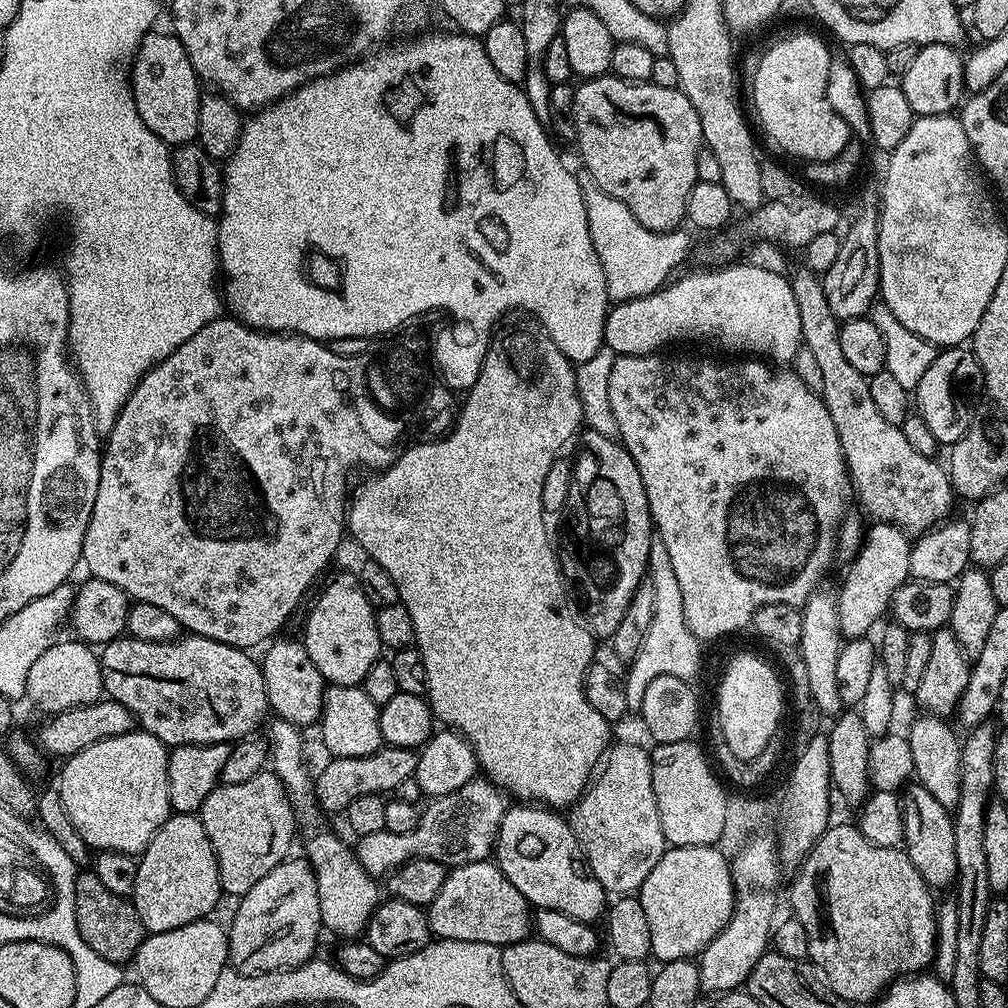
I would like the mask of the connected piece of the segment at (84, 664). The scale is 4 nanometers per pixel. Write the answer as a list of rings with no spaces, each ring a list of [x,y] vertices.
[[[60,640],[30,666],[25,697],[44,714],[55,715],[77,704],[92,704],[101,699],[103,692],[97,653],[83,641]]]

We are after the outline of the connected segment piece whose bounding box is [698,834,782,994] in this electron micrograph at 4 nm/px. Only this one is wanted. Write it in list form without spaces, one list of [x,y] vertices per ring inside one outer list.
[[[753,835],[731,857],[732,886],[736,895],[732,917],[714,938],[714,942],[710,942],[710,946],[706,946],[698,957],[700,987],[708,994],[732,994],[735,988],[743,989],[754,966],[758,966],[758,958],[769,951],[774,936],[774,921],[777,919],[776,887],[780,884],[782,865],[777,837],[758,835]]]

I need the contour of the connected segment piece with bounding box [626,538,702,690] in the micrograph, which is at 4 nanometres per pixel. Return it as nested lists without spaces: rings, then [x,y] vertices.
[[[658,538],[653,539],[650,546],[646,576],[654,582],[654,618],[650,622],[650,630],[644,636],[635,660],[631,661],[629,668],[632,669],[628,672],[628,680],[626,676],[627,687],[643,689],[644,685],[662,674],[670,674],[674,678],[682,678],[689,682],[695,681],[695,676],[700,672],[702,644],[696,639],[690,626],[686,626],[678,577],[674,574],[674,566],[670,566],[670,554],[666,554],[666,546],[662,546]]]

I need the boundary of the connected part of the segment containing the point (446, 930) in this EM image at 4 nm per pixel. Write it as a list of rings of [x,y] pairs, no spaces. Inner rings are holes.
[[[491,859],[455,865],[449,871],[438,898],[427,905],[428,925],[433,937],[462,942],[490,942],[497,946],[517,944],[534,932],[534,912],[518,894],[510,878]]]

